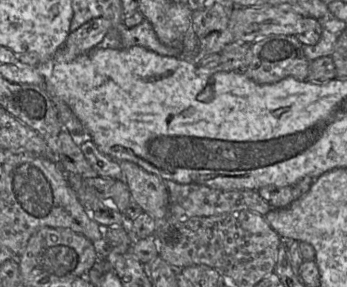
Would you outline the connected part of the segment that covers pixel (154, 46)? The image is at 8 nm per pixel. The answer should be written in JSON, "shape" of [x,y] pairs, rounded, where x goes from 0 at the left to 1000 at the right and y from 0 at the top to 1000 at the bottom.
{"shape":[[[415,66],[401,87],[366,101],[349,115],[352,167],[409,160],[467,195],[516,199],[522,178],[484,164],[461,146],[435,80]]]}

